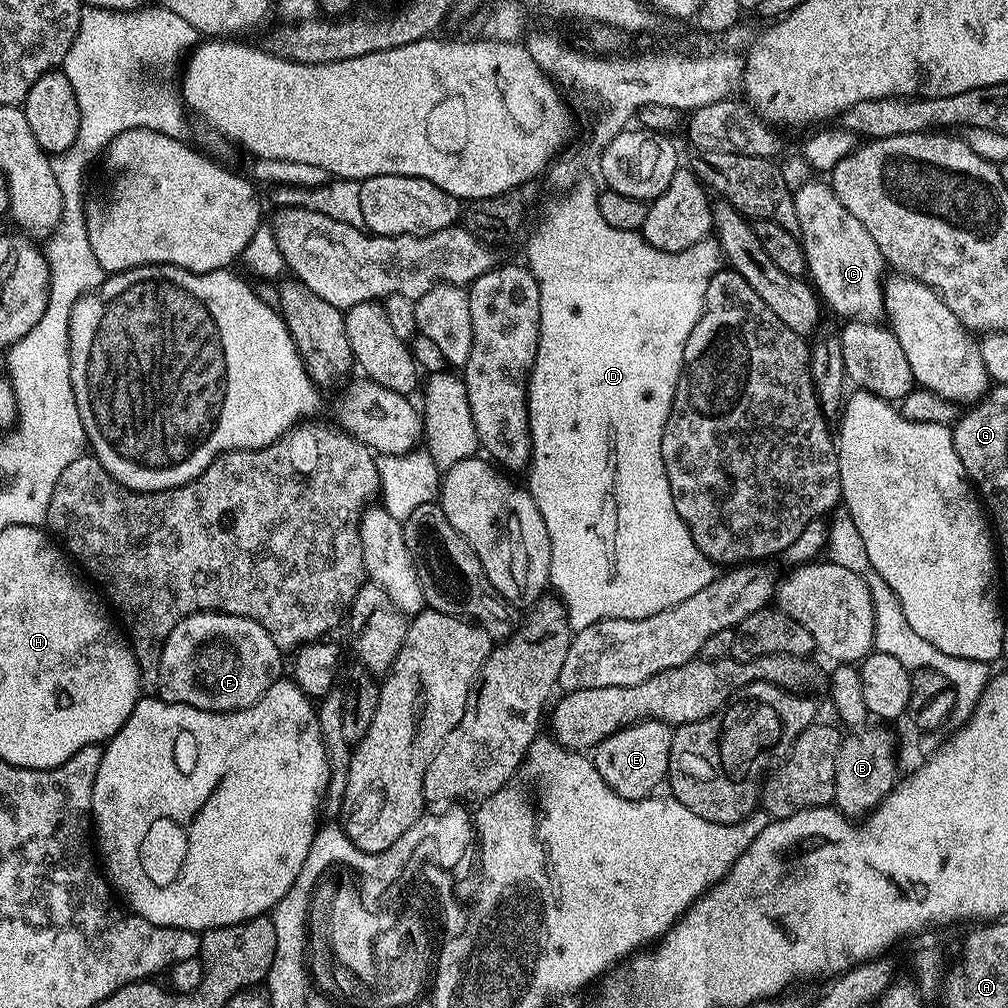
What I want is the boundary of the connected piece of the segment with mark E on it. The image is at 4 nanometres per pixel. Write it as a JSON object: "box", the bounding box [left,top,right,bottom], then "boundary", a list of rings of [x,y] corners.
{"box":[594,720,673,800],"boundary":[[[639,720],[636,724],[625,724],[596,745],[594,763],[598,774],[602,774],[604,781],[622,798],[645,800],[659,789],[656,788],[659,784],[665,783],[672,733],[673,729],[660,720]]]}

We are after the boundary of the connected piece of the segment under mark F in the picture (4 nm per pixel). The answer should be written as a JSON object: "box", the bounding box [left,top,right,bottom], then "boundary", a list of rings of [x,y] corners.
{"box":[158,612,282,712],"boundary":[[[195,612],[193,616],[178,622],[166,638],[158,670],[159,699],[207,712],[236,712],[240,708],[248,708],[258,702],[258,698],[262,698],[262,694],[266,694],[269,686],[278,679],[276,667],[280,664],[280,656],[282,650],[274,638],[258,626],[258,622],[225,612]]]}

